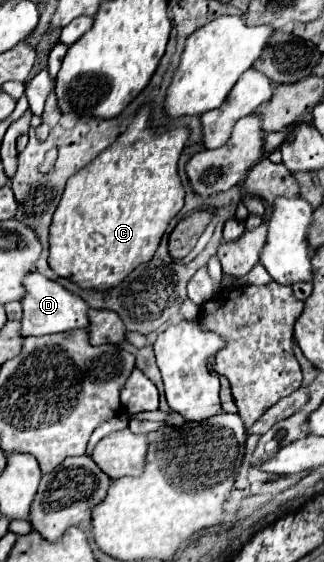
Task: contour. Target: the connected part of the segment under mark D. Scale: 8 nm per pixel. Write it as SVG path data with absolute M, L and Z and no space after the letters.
M30 273L24 279L26 297L22 299L22 335L50 335L60 331L72 331L72 329L86 329L90 325L88 319L88 303L62 287L58 281L52 281L40 273Z

